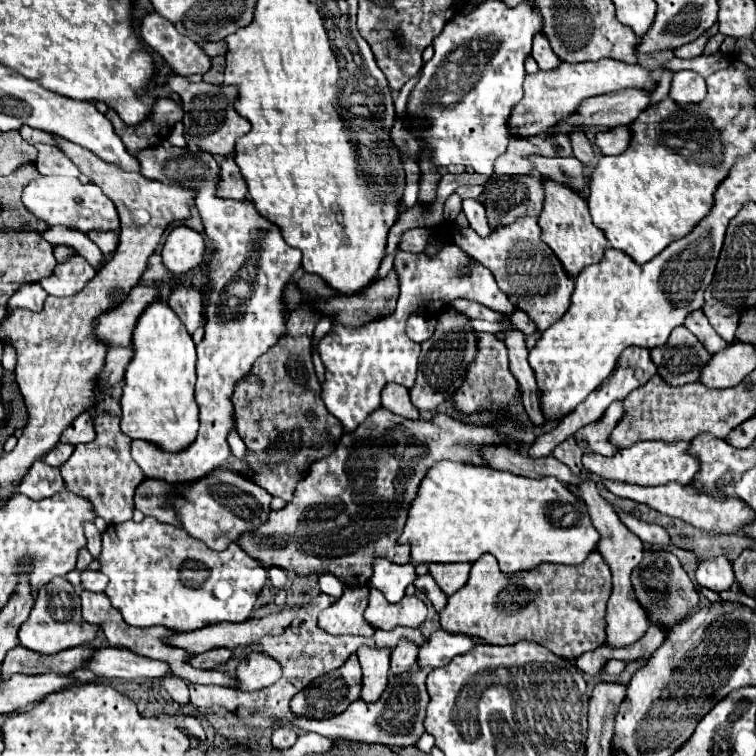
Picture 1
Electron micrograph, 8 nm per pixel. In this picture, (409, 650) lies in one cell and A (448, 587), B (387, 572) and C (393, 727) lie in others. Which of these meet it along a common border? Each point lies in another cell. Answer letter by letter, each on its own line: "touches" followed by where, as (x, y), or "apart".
A: apart
B: apart
C: touches (404, 672)

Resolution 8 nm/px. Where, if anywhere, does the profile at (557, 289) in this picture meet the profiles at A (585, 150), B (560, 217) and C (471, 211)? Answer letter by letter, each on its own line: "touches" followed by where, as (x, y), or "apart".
A: apart
B: touches (552, 251)
C: touches (478, 234)

